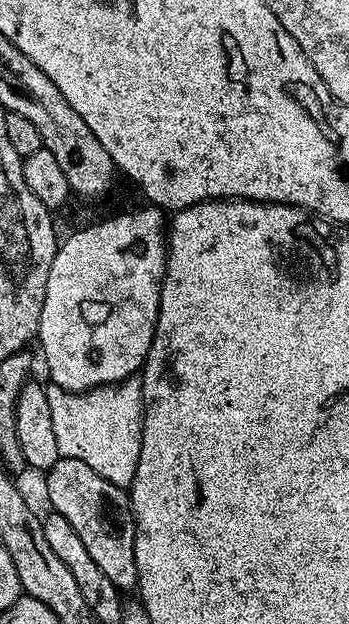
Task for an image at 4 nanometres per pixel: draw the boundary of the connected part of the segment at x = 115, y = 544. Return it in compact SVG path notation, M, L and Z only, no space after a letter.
M59 456L58 461L51 469L45 470L46 477L46 497L50 500L49 508L53 512L64 515L68 523L72 523L76 535L80 535L84 548L88 555L92 555L92 560L100 566L100 571L112 579L114 586L119 591L137 590L138 572L136 571L136 559L134 558L134 513L130 510L130 498L127 490L116 487L104 479L104 475L96 475L88 463L80 463L80 459L68 459Z

